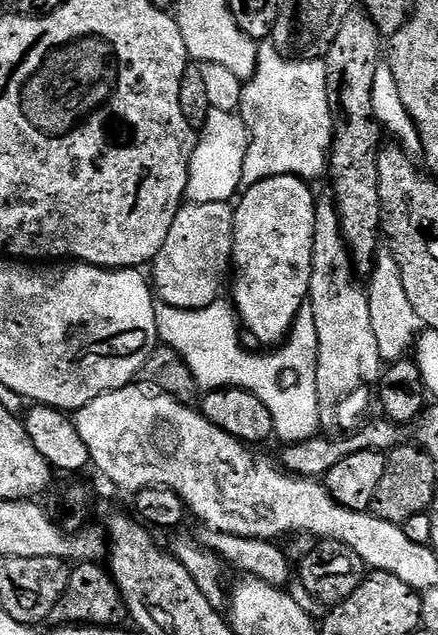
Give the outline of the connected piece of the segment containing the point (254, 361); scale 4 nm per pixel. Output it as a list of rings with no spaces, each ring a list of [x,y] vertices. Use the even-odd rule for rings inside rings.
[[[163,302],[157,303],[155,309],[155,319],[157,321],[157,338],[162,344],[171,349],[175,349],[175,353],[179,353],[179,357],[183,357],[183,361],[187,361],[187,369],[191,369],[191,373],[195,373],[195,381],[198,388],[205,391],[218,391],[220,387],[242,387],[245,391],[255,393],[255,397],[259,397],[259,401],[263,401],[263,405],[267,405],[267,410],[270,411],[273,418],[273,434],[279,440],[282,439],[282,444],[288,445],[291,443],[302,443],[308,439],[314,438],[318,434],[321,414],[317,408],[317,394],[315,393],[315,373],[317,372],[317,338],[315,337],[315,313],[311,313],[308,305],[301,308],[301,312],[297,314],[297,320],[293,322],[293,330],[289,332],[287,338],[280,344],[279,349],[274,355],[252,355],[251,352],[245,351],[245,347],[241,344],[241,335],[243,336],[242,328],[239,326],[239,320],[236,310],[232,306],[214,305],[212,307],[204,307],[198,311],[188,311],[187,309],[175,309],[171,305]]]

